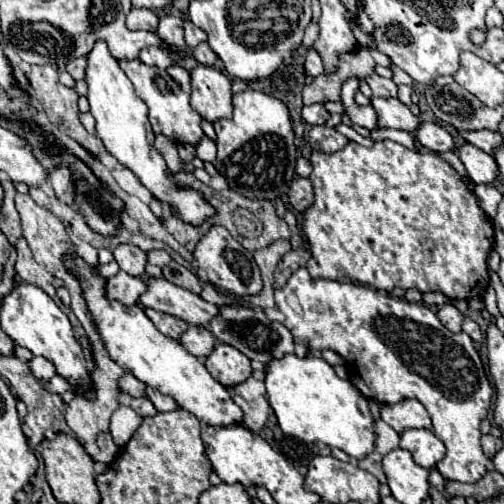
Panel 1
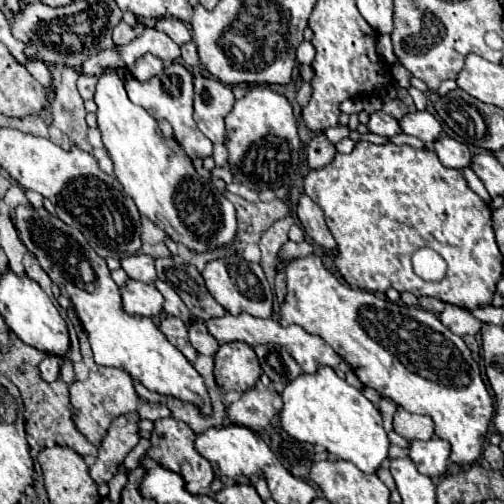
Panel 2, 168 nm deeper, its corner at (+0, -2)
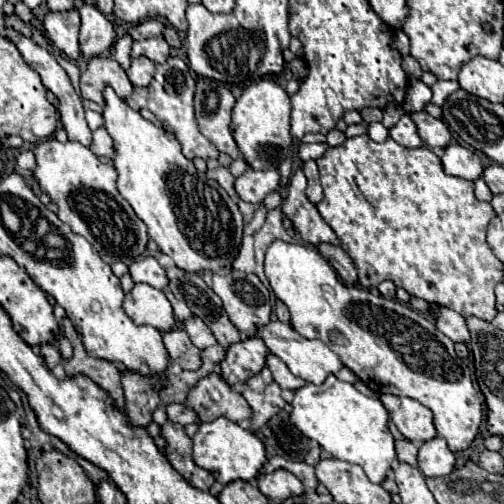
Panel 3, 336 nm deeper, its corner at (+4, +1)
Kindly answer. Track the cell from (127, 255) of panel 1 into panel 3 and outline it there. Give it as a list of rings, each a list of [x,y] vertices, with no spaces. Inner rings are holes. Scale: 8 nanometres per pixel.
[[[144,256],[144,258],[136,258],[132,264],[130,264],[130,276],[132,280],[138,284],[138,282],[144,282],[144,284],[150,284],[158,290],[164,290],[168,286],[168,278],[166,278],[166,270],[158,264],[156,258],[152,256]]]

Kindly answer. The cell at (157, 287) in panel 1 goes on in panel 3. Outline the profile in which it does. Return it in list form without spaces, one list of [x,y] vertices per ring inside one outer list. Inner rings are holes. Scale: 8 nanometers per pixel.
[[[270,322],[268,326],[262,326],[258,330],[258,336],[264,338],[268,350],[278,356],[288,368],[292,374],[300,376],[302,380],[306,382],[312,382],[312,384],[322,384],[330,374],[338,374],[340,368],[342,368],[342,362],[340,358],[320,340],[306,340],[304,336],[300,336],[294,328],[290,328],[288,324],[282,324],[282,322]]]

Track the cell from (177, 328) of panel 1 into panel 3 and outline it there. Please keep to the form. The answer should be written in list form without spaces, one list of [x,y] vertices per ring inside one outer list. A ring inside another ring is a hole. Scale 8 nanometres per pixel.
[[[182,328],[168,330],[162,334],[162,338],[164,338],[164,346],[166,346],[170,358],[176,360],[180,364],[180,368],[184,368],[184,370],[198,370],[200,368],[202,350],[190,342],[188,334]]]

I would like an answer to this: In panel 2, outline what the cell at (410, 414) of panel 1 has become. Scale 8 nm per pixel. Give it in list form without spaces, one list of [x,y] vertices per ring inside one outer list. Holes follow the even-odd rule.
[[[398,407],[398,411],[394,413],[392,425],[394,425],[394,431],[408,441],[412,441],[412,439],[426,441],[434,435],[434,423],[428,415],[416,415],[402,407]]]

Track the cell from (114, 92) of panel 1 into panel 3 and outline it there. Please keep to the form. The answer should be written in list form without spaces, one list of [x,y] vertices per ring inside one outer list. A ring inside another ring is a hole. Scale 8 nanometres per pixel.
[[[106,86],[104,90],[104,126],[114,140],[116,156],[114,168],[118,172],[118,190],[122,198],[134,208],[136,216],[148,226],[150,238],[158,244],[158,248],[168,254],[174,264],[184,272],[226,272],[232,268],[240,244],[242,244],[242,214],[236,202],[214,182],[214,186],[206,184],[208,178],[204,172],[198,172],[194,164],[182,154],[178,140],[163,127],[154,126],[144,120],[136,110],[132,110],[124,100],[116,96],[116,92]]]

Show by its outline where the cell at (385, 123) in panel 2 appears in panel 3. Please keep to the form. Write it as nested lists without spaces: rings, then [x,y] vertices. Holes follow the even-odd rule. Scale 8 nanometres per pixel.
[[[402,114],[400,122],[390,130],[390,136],[398,144],[402,144],[406,148],[420,148],[420,146],[424,146],[424,140],[418,136],[418,128],[416,128],[416,124],[414,124],[410,114]]]

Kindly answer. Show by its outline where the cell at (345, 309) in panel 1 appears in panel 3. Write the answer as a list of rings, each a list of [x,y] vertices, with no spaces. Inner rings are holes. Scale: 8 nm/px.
[[[282,240],[272,242],[266,250],[264,274],[276,298],[282,300],[290,310],[292,326],[300,336],[310,340],[318,336],[328,348],[338,354],[342,364],[352,370],[376,394],[408,396],[428,406],[434,414],[434,426],[438,434],[448,442],[448,448],[452,452],[466,450],[472,444],[482,422],[482,402],[472,386],[468,366],[454,352],[454,342],[448,336],[440,334],[430,318],[422,316],[420,312],[416,314],[412,308],[396,300],[372,294],[366,288],[344,284],[338,278],[336,270],[330,266],[330,262],[316,248],[308,248],[302,244],[288,244]]]

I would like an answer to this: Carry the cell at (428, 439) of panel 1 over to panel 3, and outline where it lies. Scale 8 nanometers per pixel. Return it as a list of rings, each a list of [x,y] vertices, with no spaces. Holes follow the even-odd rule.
[[[436,436],[424,442],[418,450],[418,468],[424,476],[448,476],[456,466],[456,454],[448,448],[446,440]]]

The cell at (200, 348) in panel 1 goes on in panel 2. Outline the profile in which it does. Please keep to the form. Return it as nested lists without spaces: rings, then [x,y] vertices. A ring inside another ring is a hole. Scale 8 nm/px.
[[[196,321],[190,325],[190,343],[200,355],[214,355],[218,351],[218,341],[204,329],[202,321]]]

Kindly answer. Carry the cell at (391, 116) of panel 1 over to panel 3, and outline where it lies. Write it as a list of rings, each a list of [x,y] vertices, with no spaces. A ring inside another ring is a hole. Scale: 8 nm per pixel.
[[[418,112],[418,114],[412,114],[418,130],[420,130],[420,136],[424,138],[426,146],[432,148],[432,150],[444,150],[454,138],[452,138],[452,132],[448,130],[448,126],[442,122],[442,120],[436,120],[432,118],[428,112]]]

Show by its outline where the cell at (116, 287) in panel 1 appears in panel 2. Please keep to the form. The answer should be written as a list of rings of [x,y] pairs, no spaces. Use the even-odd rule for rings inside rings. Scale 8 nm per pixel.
[[[128,279],[126,285],[120,287],[120,295],[122,295],[122,309],[126,313],[154,317],[162,311],[164,297],[158,293],[158,289],[152,283],[140,283]]]

